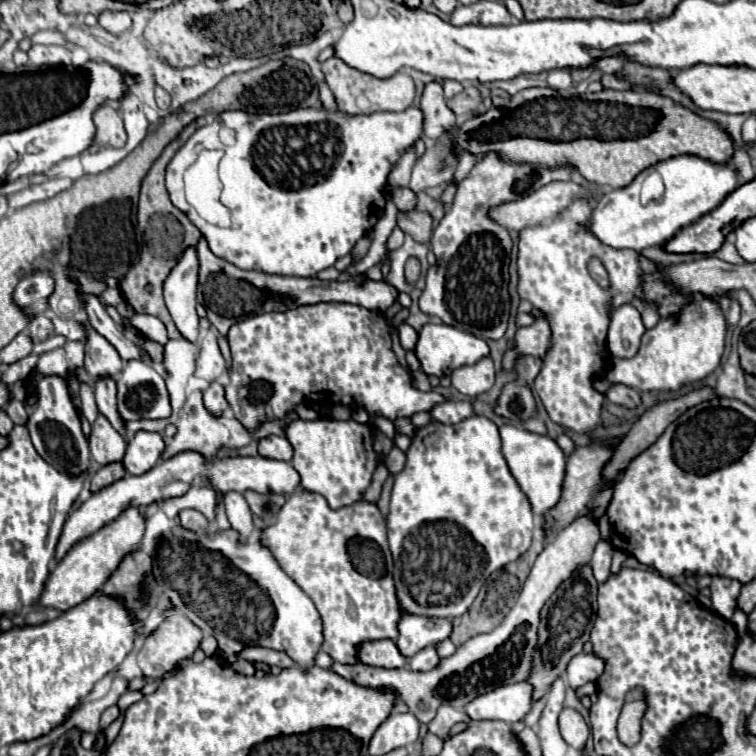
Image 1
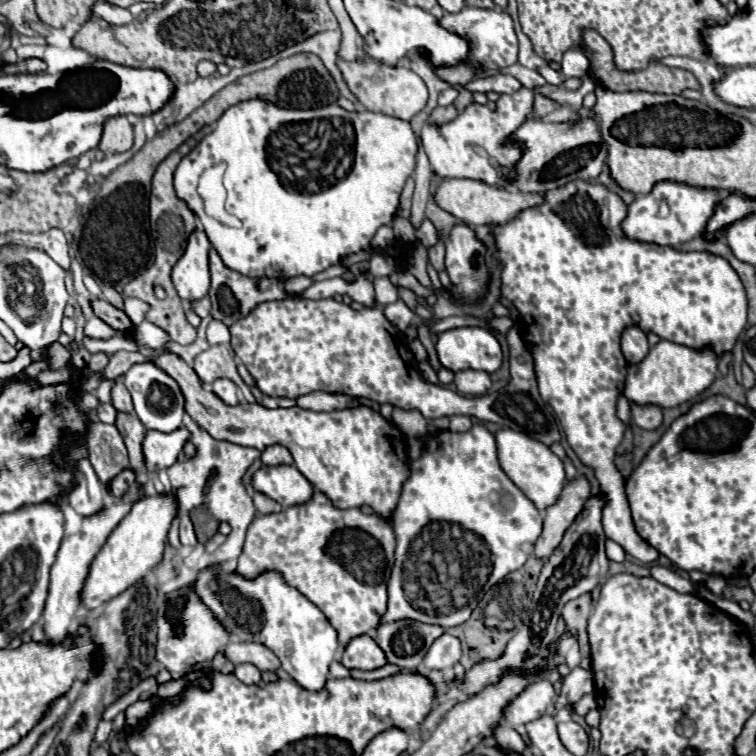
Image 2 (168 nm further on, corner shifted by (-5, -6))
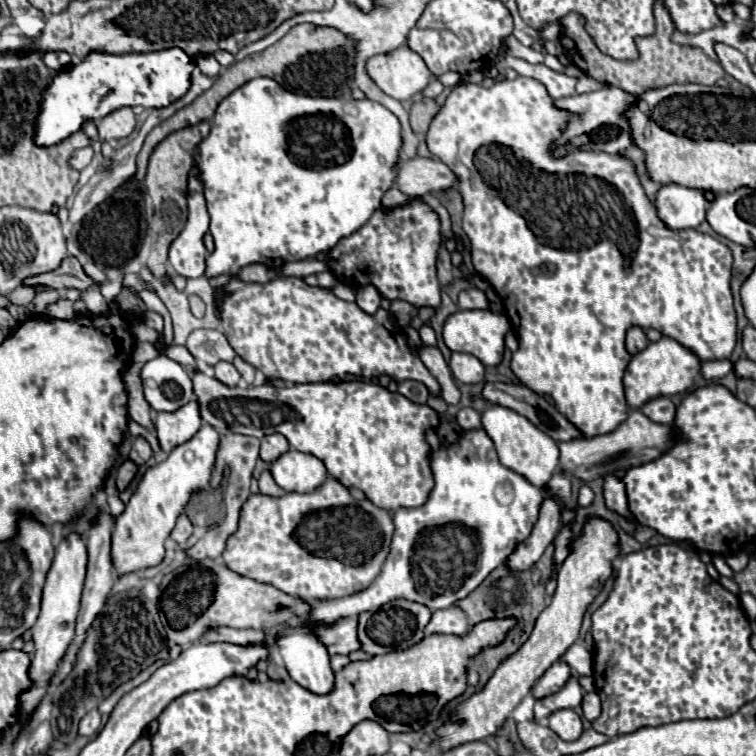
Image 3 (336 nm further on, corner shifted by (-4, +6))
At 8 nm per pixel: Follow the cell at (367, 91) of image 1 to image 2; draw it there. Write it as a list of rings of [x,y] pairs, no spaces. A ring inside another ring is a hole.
[[[338,62],[340,74],[346,82],[346,86],[350,88],[350,92],[358,98],[358,102],[370,110],[370,112],[382,112],[394,118],[402,118],[402,120],[410,120],[412,116],[416,116],[428,100],[428,90],[426,84],[422,82],[422,78],[418,74],[414,74],[410,68],[406,66],[386,66],[386,64],[378,64],[378,62]]]

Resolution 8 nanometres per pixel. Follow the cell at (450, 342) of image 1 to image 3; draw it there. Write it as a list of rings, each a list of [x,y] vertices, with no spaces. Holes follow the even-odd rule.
[[[459,310],[451,314],[443,328],[443,340],[453,352],[467,352],[479,358],[485,366],[497,366],[505,350],[505,334],[509,332],[509,320],[505,314],[491,310]]]

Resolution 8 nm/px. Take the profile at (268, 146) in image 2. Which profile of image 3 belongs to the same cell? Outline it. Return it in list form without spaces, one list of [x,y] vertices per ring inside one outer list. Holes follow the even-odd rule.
[[[255,78],[235,92],[231,92],[217,108],[215,114],[215,128],[211,128],[209,136],[199,144],[197,164],[201,170],[201,180],[205,184],[205,198],[207,198],[207,210],[211,216],[211,234],[215,238],[215,250],[207,256],[207,272],[205,278],[215,278],[221,274],[235,274],[247,264],[265,264],[271,270],[279,270],[285,262],[291,260],[305,260],[309,256],[317,256],[321,252],[331,250],[341,238],[353,234],[359,230],[371,214],[381,208],[381,198],[387,192],[389,186],[395,184],[395,164],[399,160],[401,152],[401,124],[395,114],[391,114],[387,108],[383,108],[377,102],[371,100],[345,100],[345,98],[311,98],[293,94],[289,90],[283,90],[275,80],[271,78]]]

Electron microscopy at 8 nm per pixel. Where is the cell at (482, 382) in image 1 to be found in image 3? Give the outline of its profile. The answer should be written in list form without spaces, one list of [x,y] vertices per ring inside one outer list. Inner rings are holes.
[[[453,352],[449,360],[449,368],[457,382],[461,384],[479,384],[485,376],[485,366],[471,354]]]

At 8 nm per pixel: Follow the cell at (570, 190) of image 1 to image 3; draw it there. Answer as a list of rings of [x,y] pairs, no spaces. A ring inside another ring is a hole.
[[[407,158],[397,164],[397,188],[407,196],[423,196],[427,192],[447,190],[457,184],[455,174],[435,158]]]

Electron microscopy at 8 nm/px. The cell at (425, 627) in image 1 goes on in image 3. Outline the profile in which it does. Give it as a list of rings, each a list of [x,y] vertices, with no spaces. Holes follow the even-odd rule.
[[[391,600],[391,604],[383,604],[375,614],[365,614],[361,612],[357,618],[357,636],[361,650],[367,652],[369,656],[377,654],[387,654],[395,650],[405,650],[423,638],[423,630],[427,622],[431,620],[431,610],[423,604],[415,604],[411,600]]]

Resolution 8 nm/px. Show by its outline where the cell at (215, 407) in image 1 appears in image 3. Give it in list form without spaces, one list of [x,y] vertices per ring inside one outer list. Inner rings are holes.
[[[219,362],[215,364],[215,378],[227,386],[237,386],[237,382],[241,380],[241,374],[231,362]]]

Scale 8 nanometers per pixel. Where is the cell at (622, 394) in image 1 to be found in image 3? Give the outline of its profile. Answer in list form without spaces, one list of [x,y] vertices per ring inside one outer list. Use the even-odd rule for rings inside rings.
[[[659,396],[659,398],[653,398],[649,400],[641,412],[651,418],[653,422],[659,422],[659,424],[671,424],[675,420],[675,404],[671,402],[671,398],[665,398],[665,396]]]

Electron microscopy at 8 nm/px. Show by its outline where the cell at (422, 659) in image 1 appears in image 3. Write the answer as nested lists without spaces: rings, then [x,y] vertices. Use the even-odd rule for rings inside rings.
[[[453,604],[451,608],[443,608],[443,610],[435,610],[431,614],[431,620],[425,628],[425,634],[457,634],[463,636],[469,632],[469,622],[467,622],[467,614]]]

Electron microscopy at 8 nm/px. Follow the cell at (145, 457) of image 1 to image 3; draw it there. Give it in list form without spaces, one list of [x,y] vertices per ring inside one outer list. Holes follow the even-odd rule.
[[[191,400],[177,412],[159,412],[155,418],[157,438],[165,452],[171,452],[175,446],[191,440],[201,428],[199,402]]]

